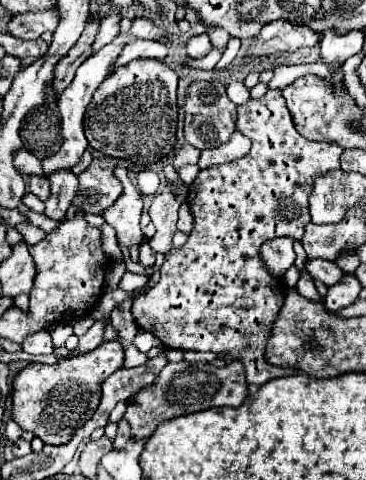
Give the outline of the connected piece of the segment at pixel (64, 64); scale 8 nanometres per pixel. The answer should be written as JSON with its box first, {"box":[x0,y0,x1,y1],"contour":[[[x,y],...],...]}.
{"box":[54,20,98,94],"contour":[[[96,20],[92,24],[88,24],[82,32],[82,36],[78,38],[78,42],[74,44],[74,48],[56,64],[56,78],[54,78],[54,92],[62,94],[62,90],[68,88],[68,84],[74,80],[74,74],[78,70],[78,66],[90,56],[90,44],[94,42],[94,36],[98,32],[98,24]]]}

